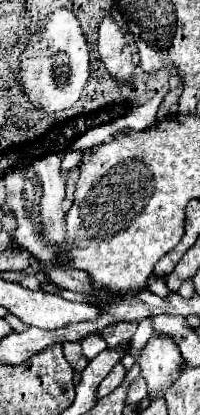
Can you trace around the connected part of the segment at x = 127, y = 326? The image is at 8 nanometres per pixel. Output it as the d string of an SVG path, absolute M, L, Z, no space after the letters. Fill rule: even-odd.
M117 322L117 324L107 326L101 332L101 338L107 342L109 350L117 350L117 348L125 350L135 330L137 330L137 322Z

